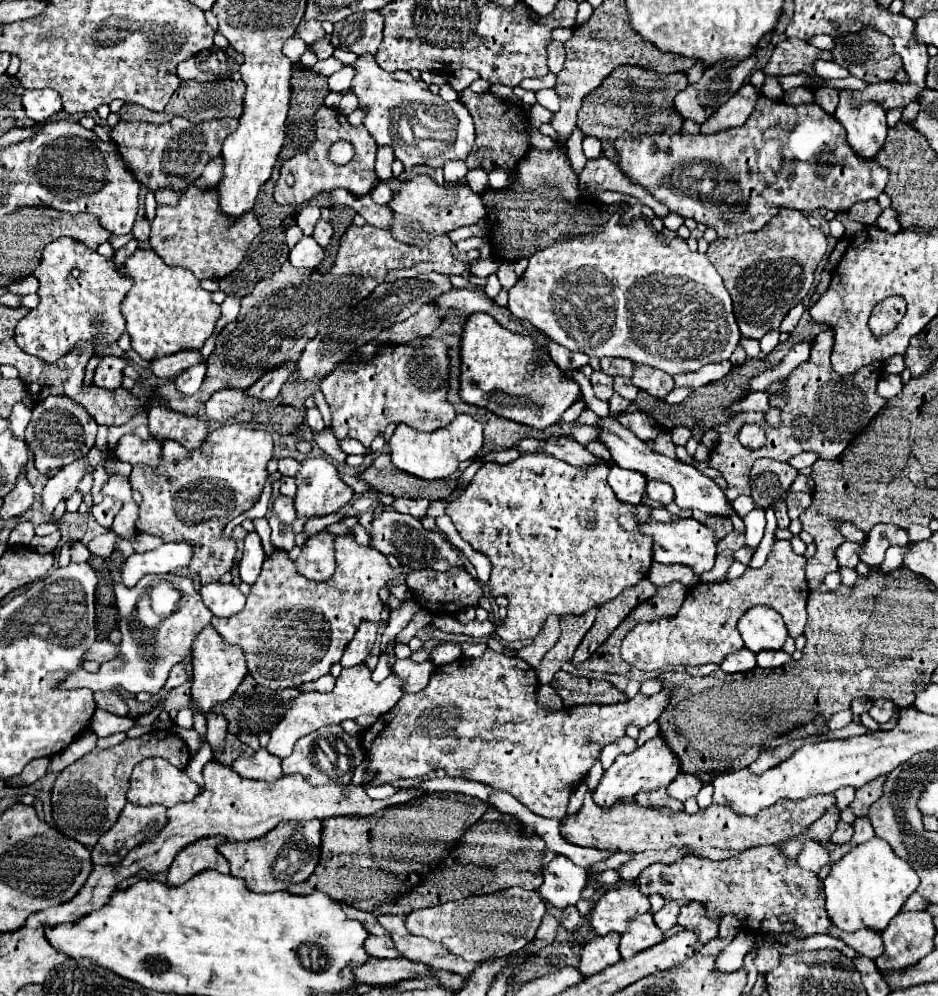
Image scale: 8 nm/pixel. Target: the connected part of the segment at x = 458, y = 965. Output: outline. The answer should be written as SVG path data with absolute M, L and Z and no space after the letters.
M378 916L380 926L388 928L392 934L392 940L396 944L396 948L414 962L424 962L428 966L434 968L442 968L442 970L454 970L456 974L462 974L464 978L472 976L476 972L476 968L480 966L478 962L466 962L462 958L458 958L456 954L452 954L446 946L432 942L428 938L416 936L406 928L406 916Z

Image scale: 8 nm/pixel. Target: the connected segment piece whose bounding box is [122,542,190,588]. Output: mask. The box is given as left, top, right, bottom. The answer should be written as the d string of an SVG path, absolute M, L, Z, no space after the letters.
M162 544L156 550L132 554L122 568L122 584L126 588L134 588L140 578L148 574L168 572L176 566L186 566L190 560L190 546L184 544Z

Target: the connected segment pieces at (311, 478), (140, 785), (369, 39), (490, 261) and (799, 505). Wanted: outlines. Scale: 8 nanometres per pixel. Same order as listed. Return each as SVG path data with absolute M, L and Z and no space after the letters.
M304 458L300 462L300 470L296 474L296 496L294 496L294 508L298 518L308 520L314 516L326 516L338 512L352 500L352 496L354 490L340 480L338 470L326 458Z
M164 758L142 760L132 776L128 788L128 802L138 806L162 804L166 808L180 802L190 802L198 794L198 786L186 776L184 770L178 770Z
M378 10L366 12L362 18L360 14L352 14L334 24L330 42L334 48L346 50L346 52L376 54L382 42L382 26L384 26L384 18Z
M486 258L479 260L476 264L474 264L469 272L472 275L479 277L488 277L490 274L496 272L498 269L499 263L494 260L494 258Z
M790 492L786 496L786 504L788 504L788 516L794 520L794 518L798 518L810 506L810 494Z

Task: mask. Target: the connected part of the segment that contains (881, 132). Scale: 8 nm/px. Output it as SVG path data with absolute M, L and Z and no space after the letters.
M842 90L840 104L834 116L848 132L850 148L864 160L876 158L878 150L882 150L884 146L884 138L888 132L886 112L878 110L874 102L868 102L858 110L850 110L850 90Z

